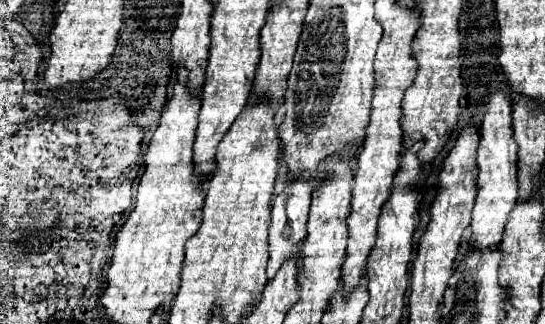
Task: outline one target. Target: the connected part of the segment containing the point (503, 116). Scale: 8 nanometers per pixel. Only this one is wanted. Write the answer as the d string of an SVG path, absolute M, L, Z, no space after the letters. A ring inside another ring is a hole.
M495 92L487 104L487 114L481 126L481 142L477 150L477 200L471 218L469 246L477 250L497 250L503 240L503 230L511 210L517 204L517 142L511 132L511 102L503 92Z

